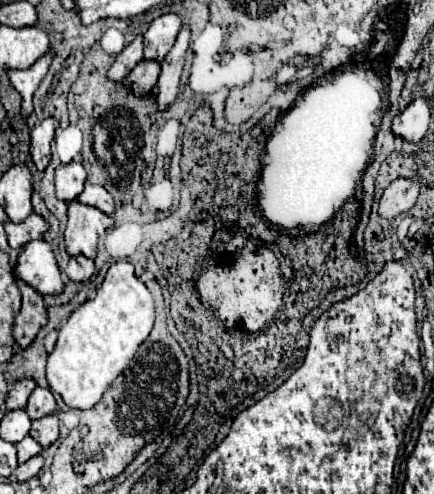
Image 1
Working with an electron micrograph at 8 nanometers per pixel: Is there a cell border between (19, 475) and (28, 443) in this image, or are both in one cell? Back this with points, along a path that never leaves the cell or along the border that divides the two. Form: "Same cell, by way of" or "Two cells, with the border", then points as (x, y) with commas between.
Two cells, with the border (20, 463), (23, 464), (23, 462), (27, 462), (29, 458), (35, 457), (35, 454), (41, 453)

